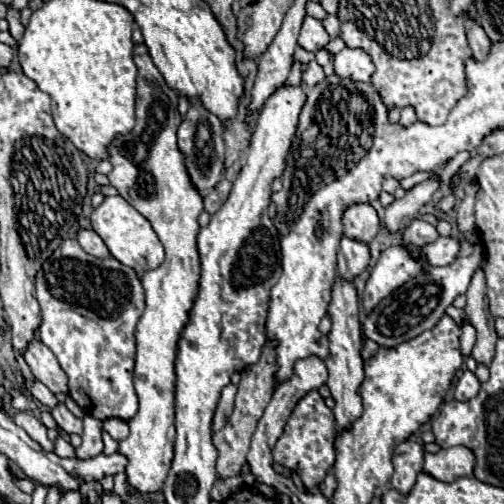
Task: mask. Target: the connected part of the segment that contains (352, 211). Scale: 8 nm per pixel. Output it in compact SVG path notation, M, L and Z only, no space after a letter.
M355 203L349 205L343 213L343 233L357 241L369 243L379 231L379 217L377 211L369 203Z

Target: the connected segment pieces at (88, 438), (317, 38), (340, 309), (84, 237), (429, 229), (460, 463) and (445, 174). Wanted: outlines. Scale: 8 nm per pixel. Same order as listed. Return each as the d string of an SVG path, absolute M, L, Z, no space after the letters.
M85 415L83 419L85 431L83 431L83 443L75 449L75 457L87 459L97 457L103 453L103 441L101 441L101 421L93 419L91 415Z
M305 17L303 21L303 27L301 27L301 33L299 33L299 47L303 47L305 51L319 51L321 47L325 47L329 43L329 35L323 27L323 23L315 17Z
M337 275L335 285L331 287L331 301L329 301L329 319L331 319L331 331L329 331L329 347L331 355L327 357L325 365L329 369L329 381L327 387L331 389L331 397L335 399L335 421L339 427L349 427L351 421L355 421L363 407L361 399L357 395L359 385L363 383L363 359L361 359L361 345L363 345L363 333L359 323L359 299L355 291L355 283L347 281Z
M79 229L77 231L77 241L79 245L93 257L109 257L109 249L105 247L103 239L93 231L93 229Z
M413 219L411 225L403 233L405 245L427 245L431 241L437 241L439 233L433 225L425 223L423 219Z
M463 445L441 449L435 455L425 453L423 471L439 481L451 483L459 477L469 477L473 475L473 469L475 469L475 455L471 453L471 449Z
M467 151L458 153L453 157L440 172L440 180L443 184L449 185L453 176L458 173L461 166L467 162L470 154Z

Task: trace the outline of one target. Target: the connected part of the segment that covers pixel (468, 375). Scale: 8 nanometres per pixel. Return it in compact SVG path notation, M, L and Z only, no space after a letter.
M465 369L463 375L461 375L459 381L457 381L455 399L457 399L457 401L465 401L465 399L475 397L475 395L479 393L479 385L481 385L481 383L479 383L479 379L475 377L475 373L469 371L469 369Z

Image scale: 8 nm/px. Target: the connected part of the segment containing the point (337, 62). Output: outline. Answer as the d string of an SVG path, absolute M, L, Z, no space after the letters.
M347 47L333 57L333 67L335 67L337 77L351 79L351 81L369 81L369 77L375 71L375 67L365 51L347 49Z

